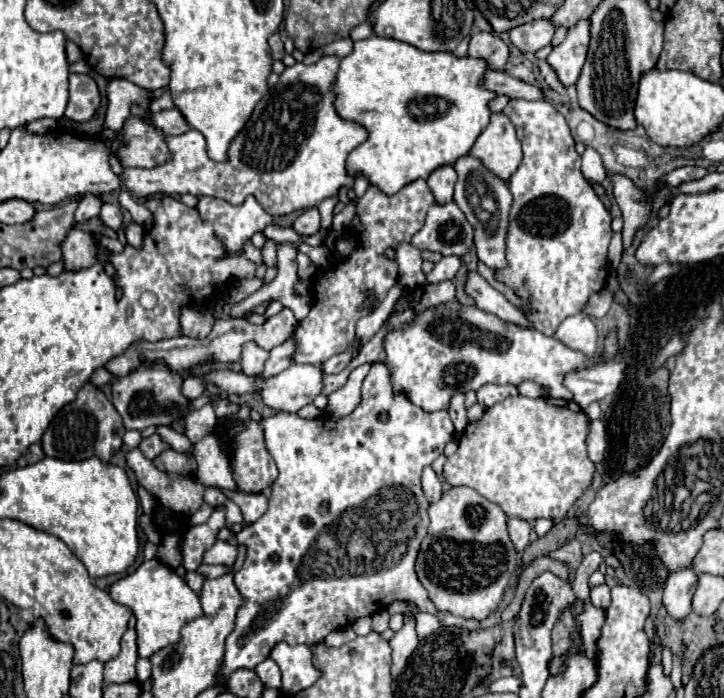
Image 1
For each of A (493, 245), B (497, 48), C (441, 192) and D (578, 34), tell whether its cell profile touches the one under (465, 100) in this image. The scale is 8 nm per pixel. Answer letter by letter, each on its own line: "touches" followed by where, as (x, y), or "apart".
A: touches (460, 156)
B: touches (481, 57)
C: touches (437, 168)
D: apart

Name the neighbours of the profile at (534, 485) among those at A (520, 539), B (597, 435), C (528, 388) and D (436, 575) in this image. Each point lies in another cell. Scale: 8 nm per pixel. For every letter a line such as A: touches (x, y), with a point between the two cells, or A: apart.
A: touches (521, 518)
B: touches (586, 446)
C: touches (530, 396)
D: touches (483, 496)

